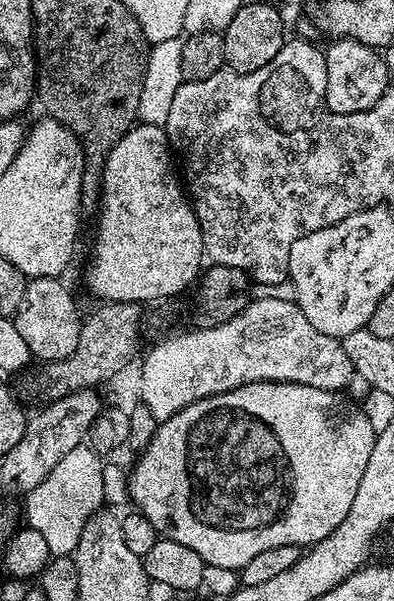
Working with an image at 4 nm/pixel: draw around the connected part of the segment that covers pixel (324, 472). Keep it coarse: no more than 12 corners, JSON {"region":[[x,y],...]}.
{"region":[[252,383],[160,420],[132,506],[240,572],[339,529],[375,434]]}

